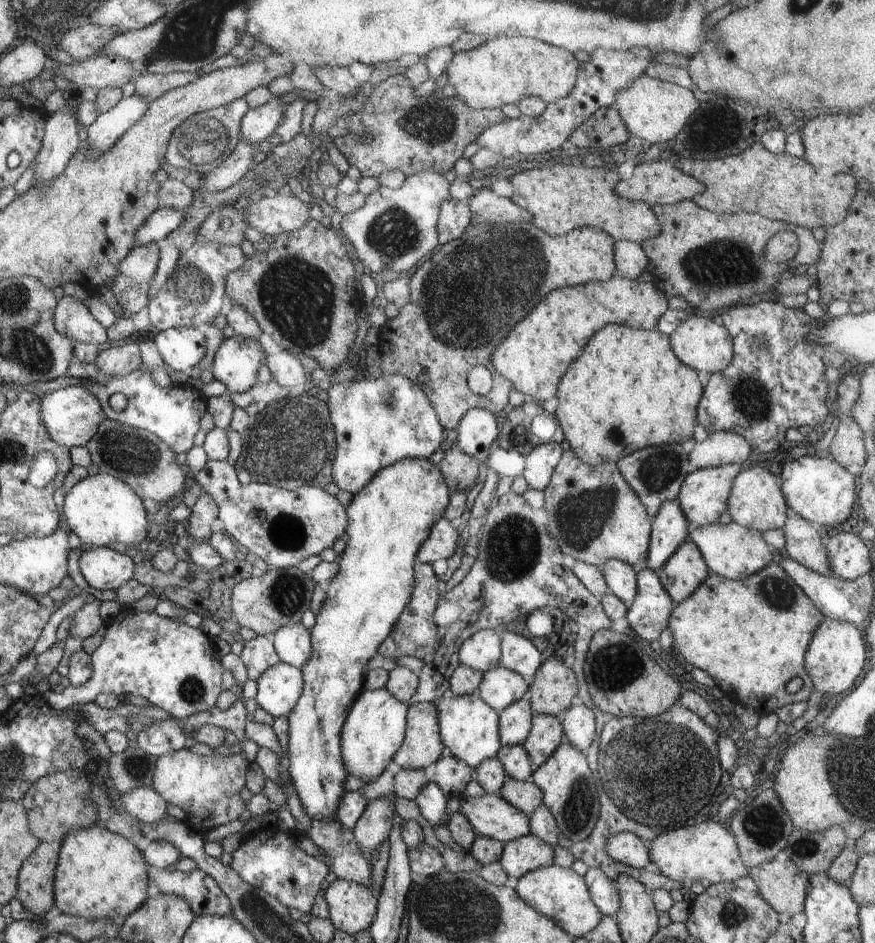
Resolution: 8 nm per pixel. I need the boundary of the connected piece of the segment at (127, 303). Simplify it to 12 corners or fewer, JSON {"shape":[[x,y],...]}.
{"shape":[[156,242],[132,248],[112,292],[128,319],[148,304]]}

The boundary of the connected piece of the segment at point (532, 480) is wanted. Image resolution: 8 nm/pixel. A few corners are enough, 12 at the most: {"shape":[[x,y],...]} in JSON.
{"shape":[[544,443],[525,455],[522,476],[543,491],[562,456],[558,443]]}

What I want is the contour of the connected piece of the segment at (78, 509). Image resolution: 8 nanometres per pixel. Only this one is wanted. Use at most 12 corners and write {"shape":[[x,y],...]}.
{"shape":[[97,473],[62,497],[82,544],[140,544],[142,500],[125,481]]}

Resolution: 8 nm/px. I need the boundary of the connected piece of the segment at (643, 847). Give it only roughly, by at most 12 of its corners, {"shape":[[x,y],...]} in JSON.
{"shape":[[628,831],[610,835],[605,850],[616,862],[644,868],[648,844]]}

